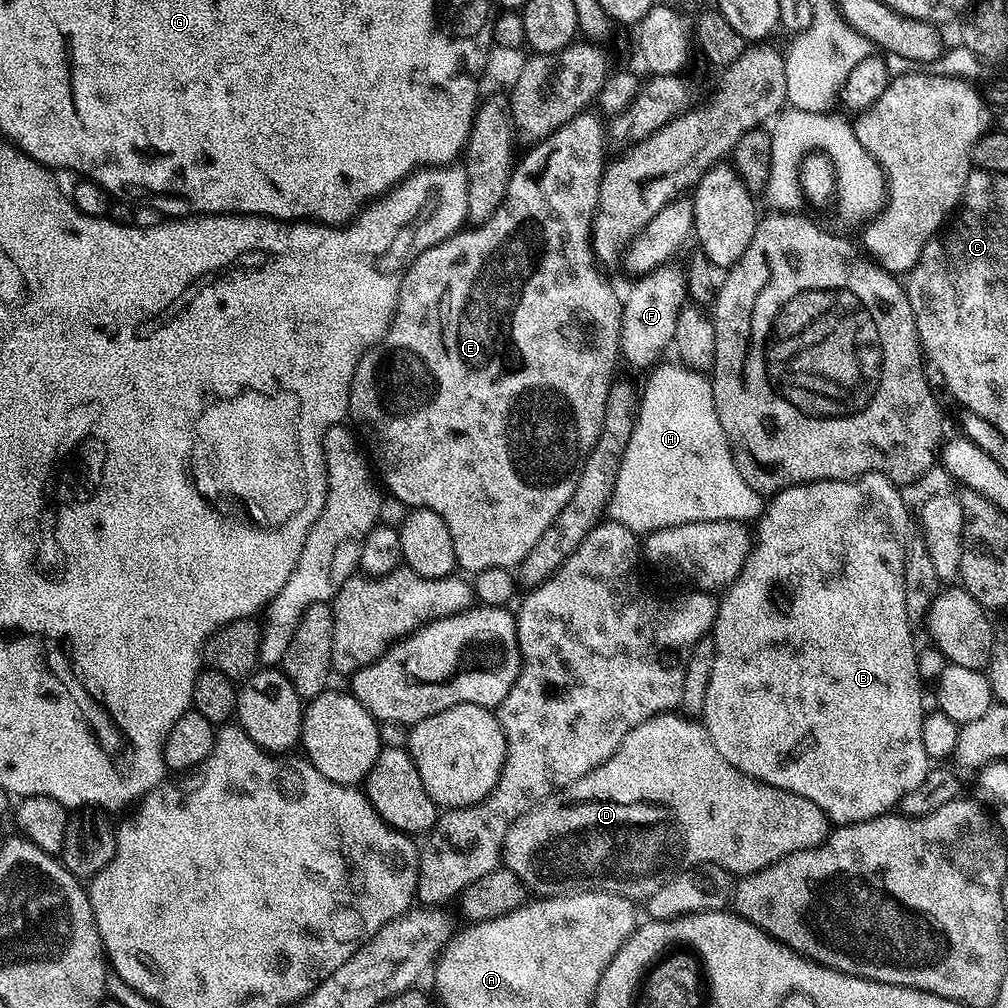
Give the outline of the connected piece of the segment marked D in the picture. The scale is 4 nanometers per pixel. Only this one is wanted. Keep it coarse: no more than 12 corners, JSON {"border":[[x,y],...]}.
{"border":[[671,711],[523,812],[536,898],[647,901],[817,848],[810,798],[730,766]]}

